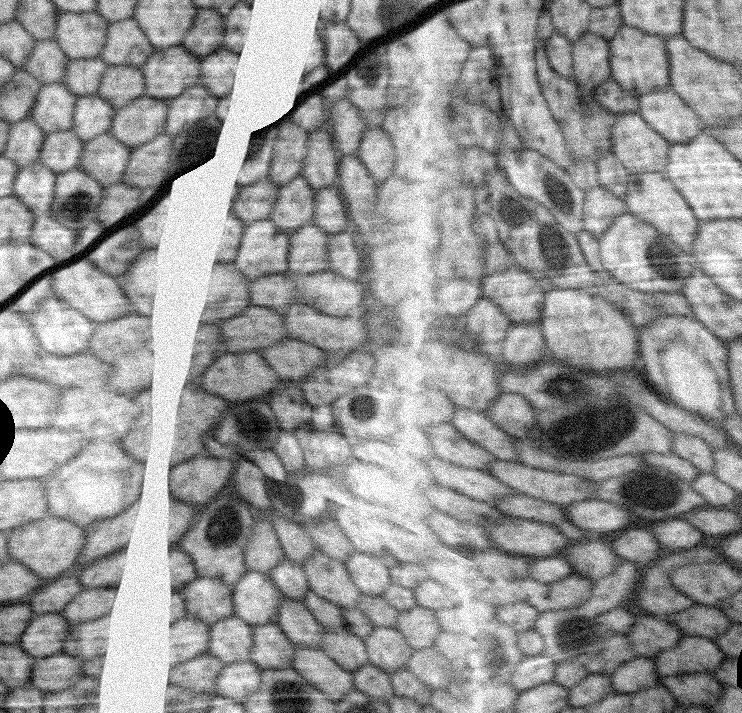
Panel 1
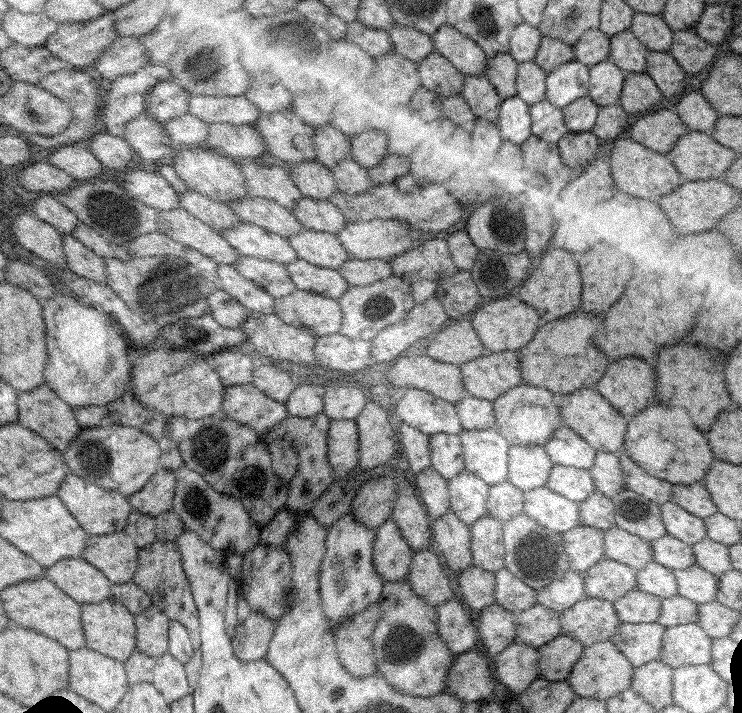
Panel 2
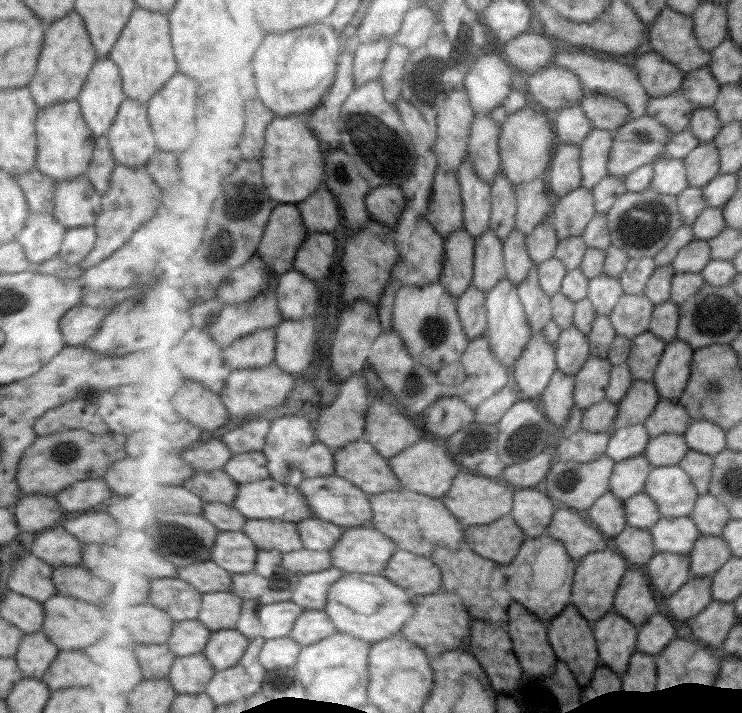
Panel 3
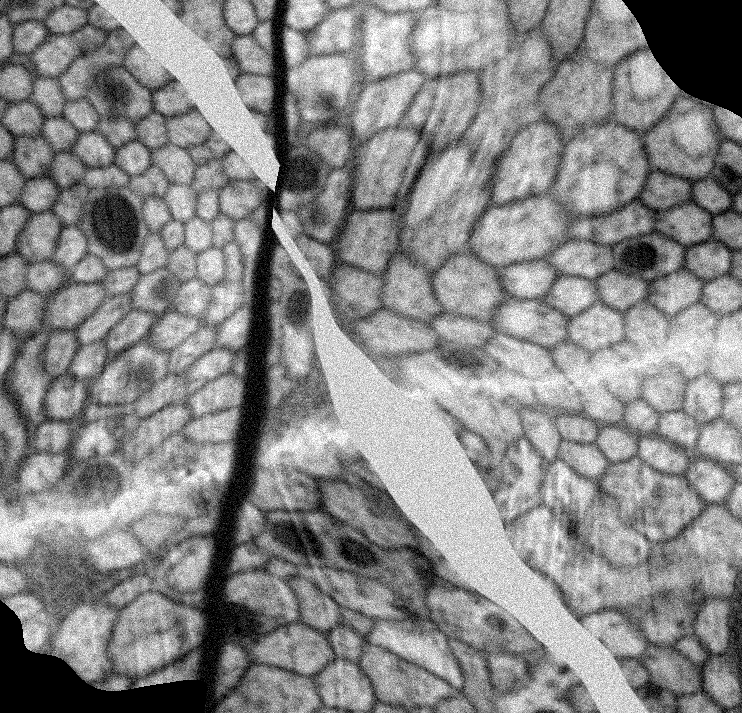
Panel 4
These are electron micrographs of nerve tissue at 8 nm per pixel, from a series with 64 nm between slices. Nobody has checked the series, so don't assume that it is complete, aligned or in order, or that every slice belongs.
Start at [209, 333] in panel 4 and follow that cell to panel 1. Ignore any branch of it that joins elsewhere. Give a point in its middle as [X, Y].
[455, 507]

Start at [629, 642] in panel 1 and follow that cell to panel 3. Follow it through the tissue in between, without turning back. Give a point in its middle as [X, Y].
[676, 112]

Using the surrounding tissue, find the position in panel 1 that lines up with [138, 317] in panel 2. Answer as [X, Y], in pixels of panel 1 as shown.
[633, 400]

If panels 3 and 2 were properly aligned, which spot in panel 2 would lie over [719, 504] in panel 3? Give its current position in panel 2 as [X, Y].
[586, 39]

